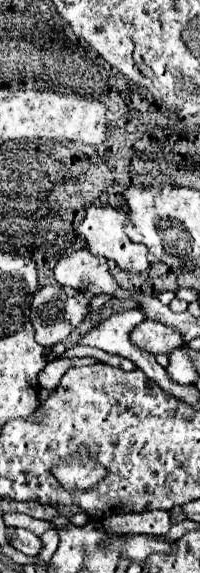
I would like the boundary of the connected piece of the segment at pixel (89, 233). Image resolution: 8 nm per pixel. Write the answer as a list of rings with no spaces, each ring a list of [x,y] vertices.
[[[89,206],[85,220],[79,226],[79,232],[87,240],[91,254],[113,260],[125,272],[145,272],[149,268],[147,248],[143,244],[131,242],[129,236],[125,234],[125,226],[127,226],[127,214],[123,210],[115,210],[109,206],[101,206],[101,208]]]

